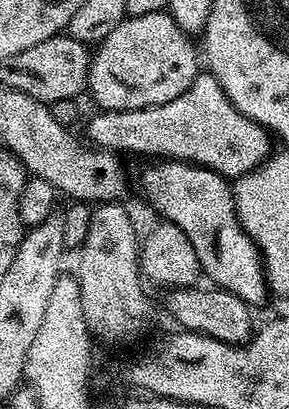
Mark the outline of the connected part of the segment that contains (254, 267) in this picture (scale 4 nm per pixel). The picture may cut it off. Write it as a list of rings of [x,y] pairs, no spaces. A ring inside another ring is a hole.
[[[155,160],[152,163],[152,166],[147,166],[143,170],[143,194],[147,197],[148,204],[159,213],[158,217],[162,221],[177,224],[177,228],[181,228],[181,232],[189,236],[189,244],[193,244],[197,252],[200,271],[206,277],[208,274],[218,289],[228,290],[229,293],[245,300],[248,306],[258,308],[266,298],[269,298],[263,255],[252,238],[247,235],[243,225],[239,223],[232,183],[217,172],[204,166],[193,166],[190,162]]]

